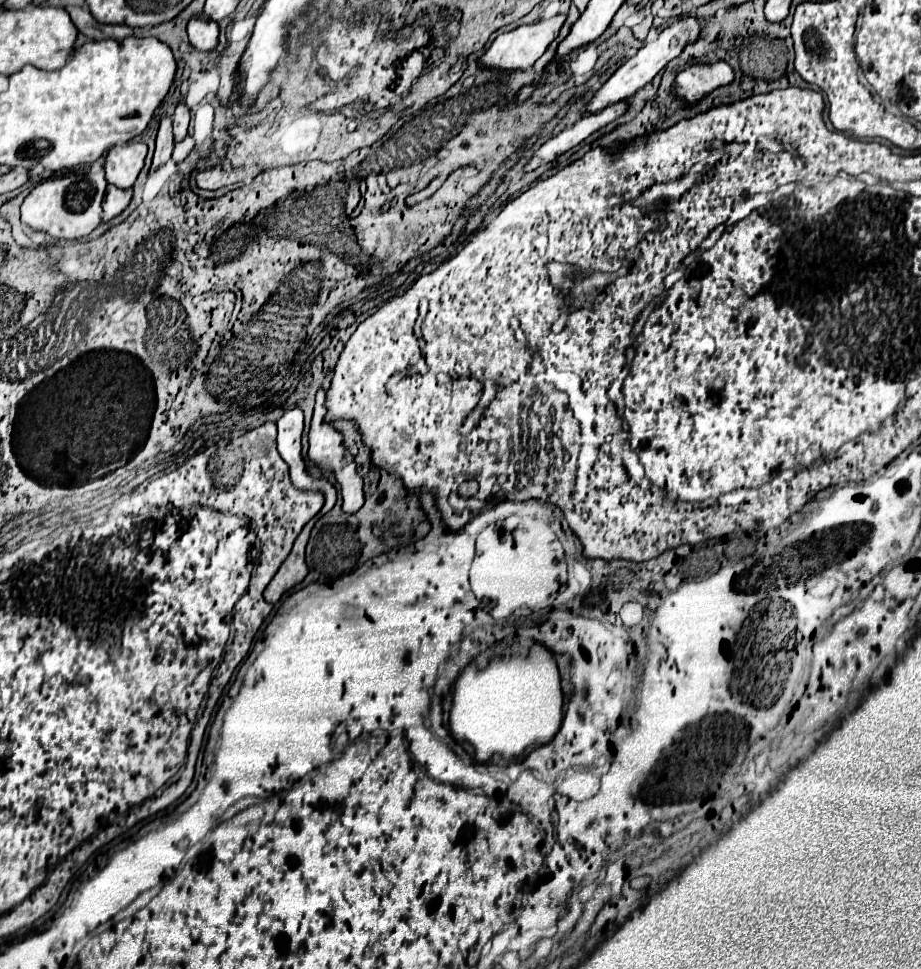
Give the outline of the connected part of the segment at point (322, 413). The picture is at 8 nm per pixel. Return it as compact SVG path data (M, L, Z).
M320 387L318 393L316 393L316 407L314 407L314 417L312 417L312 425L310 425L310 449L308 449L308 457L318 467L334 471L334 475L336 475L340 487L342 487L342 499L344 499L342 509L346 513L356 513L364 505L364 491L362 491L364 483L362 483L362 477L356 471L354 457L342 445L344 443L342 435L332 427L332 423L326 421L326 405L324 403L326 403L326 391Z

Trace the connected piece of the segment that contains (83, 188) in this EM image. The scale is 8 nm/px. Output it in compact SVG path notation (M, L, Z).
M104 173L88 175L64 175L46 179L36 185L22 203L22 221L36 229L44 231L54 239L80 239L90 235L102 223L102 199L104 199L106 179Z

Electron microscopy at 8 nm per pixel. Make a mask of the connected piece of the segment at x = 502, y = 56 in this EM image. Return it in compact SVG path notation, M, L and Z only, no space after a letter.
M556 15L550 19L542 19L542 21L534 21L530 25L520 25L508 33L502 33L496 37L496 41L490 45L490 49L484 51L484 55L478 59L480 65L484 67L492 67L492 69L528 69L532 67L548 49L548 45L558 37L560 27L564 25L566 15Z

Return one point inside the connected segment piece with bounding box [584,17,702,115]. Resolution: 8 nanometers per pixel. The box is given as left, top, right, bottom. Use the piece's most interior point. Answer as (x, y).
(654, 56)

